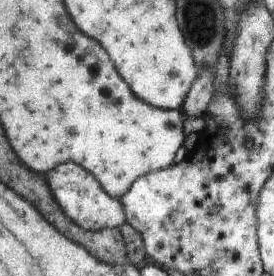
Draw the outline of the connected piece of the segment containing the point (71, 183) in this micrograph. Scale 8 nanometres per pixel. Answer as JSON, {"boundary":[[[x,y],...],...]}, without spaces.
{"boundary":[[[67,162],[57,166],[47,174],[48,182],[58,199],[60,206],[69,218],[87,231],[101,231],[107,228],[121,228],[126,225],[125,204],[119,198],[106,192],[102,183],[85,167],[75,162]]]}

